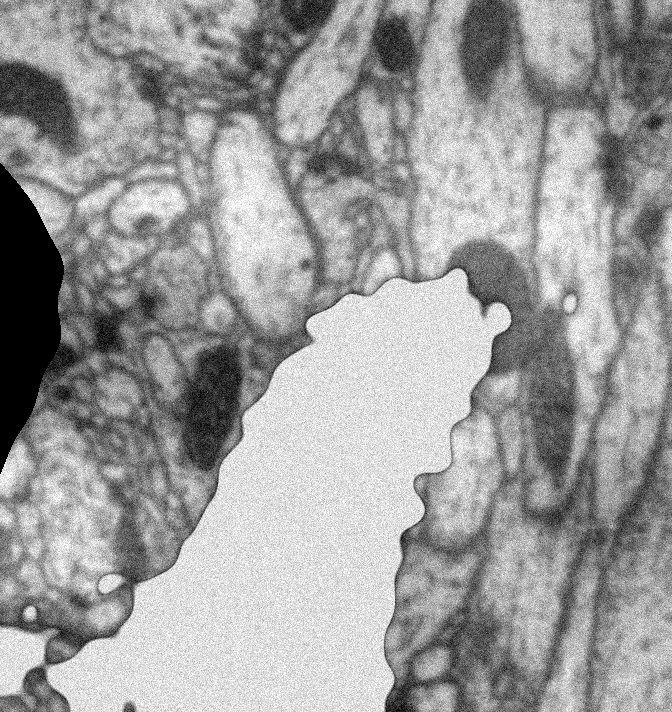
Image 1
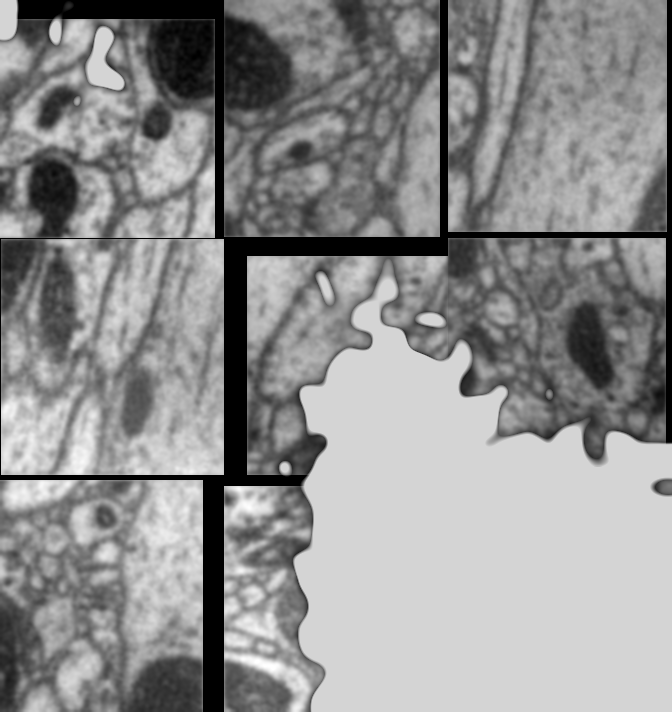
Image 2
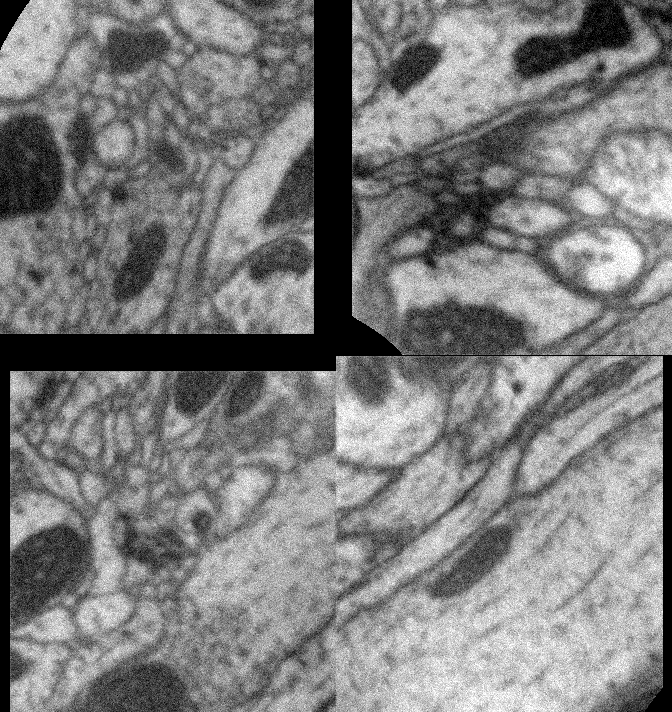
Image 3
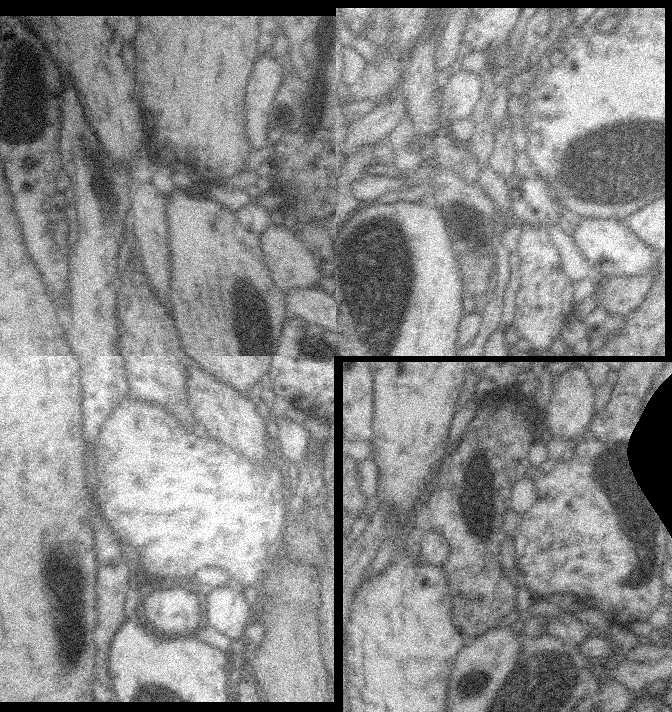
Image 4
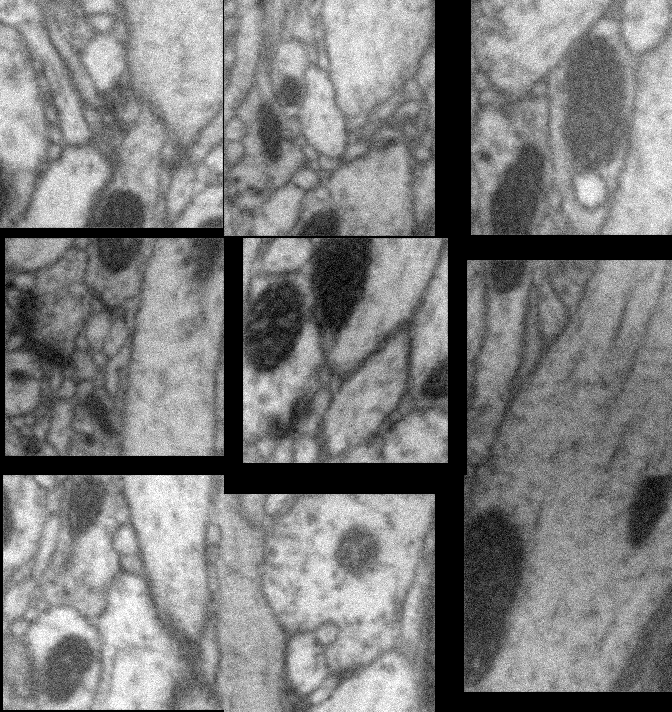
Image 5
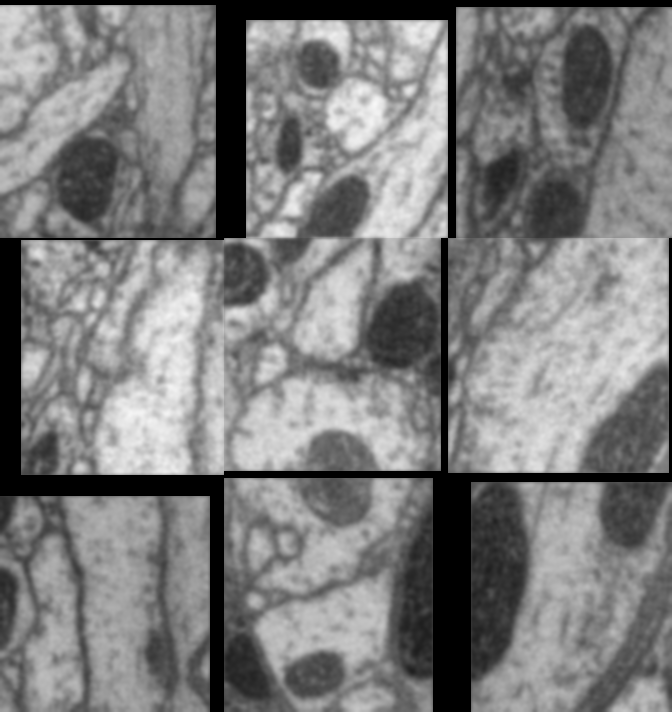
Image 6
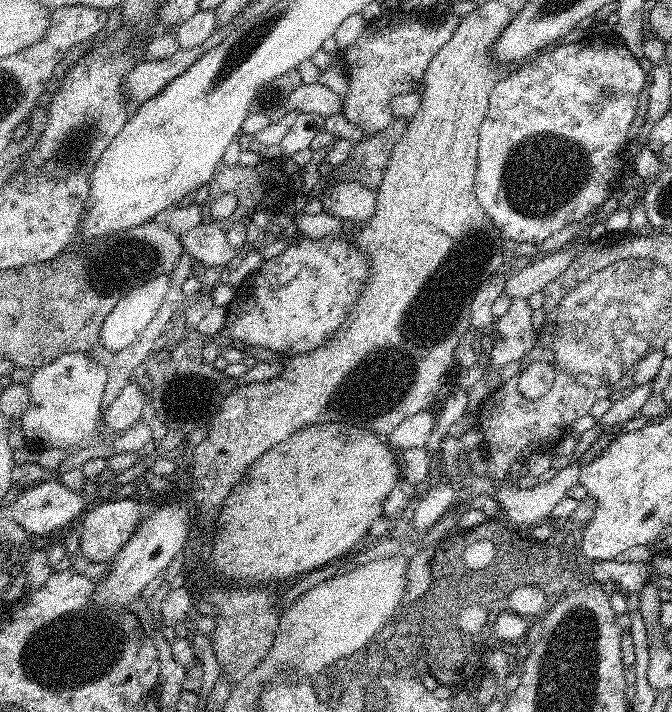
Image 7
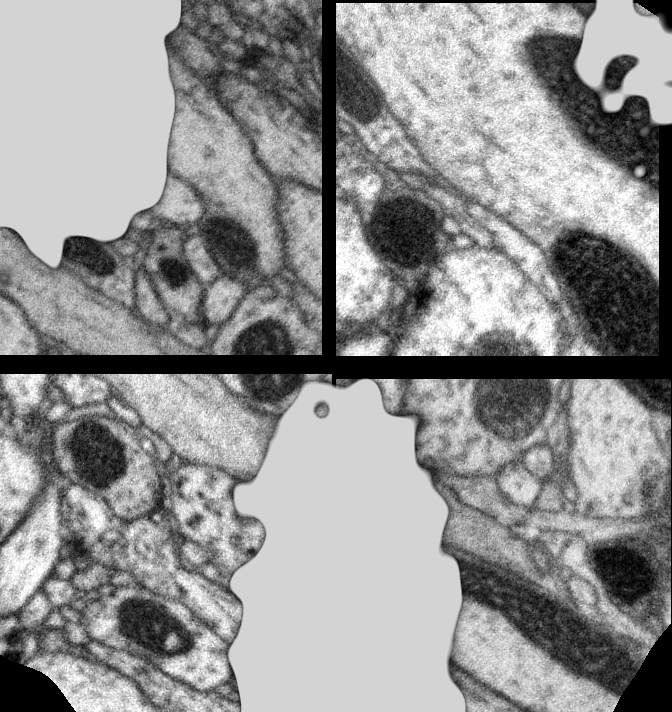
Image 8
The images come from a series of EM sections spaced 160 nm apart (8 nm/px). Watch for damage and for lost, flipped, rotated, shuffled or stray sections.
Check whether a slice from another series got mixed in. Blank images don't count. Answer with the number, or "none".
7

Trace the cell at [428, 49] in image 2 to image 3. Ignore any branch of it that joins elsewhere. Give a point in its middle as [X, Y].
[86, 435]

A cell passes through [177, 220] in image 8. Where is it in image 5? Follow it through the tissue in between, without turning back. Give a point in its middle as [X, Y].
[321, 122]

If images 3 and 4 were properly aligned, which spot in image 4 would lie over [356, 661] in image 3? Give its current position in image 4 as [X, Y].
[48, 547]

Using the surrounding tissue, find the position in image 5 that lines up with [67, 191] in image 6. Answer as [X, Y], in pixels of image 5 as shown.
[97, 255]

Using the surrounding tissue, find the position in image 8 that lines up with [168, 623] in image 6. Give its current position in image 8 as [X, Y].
[544, 606]

